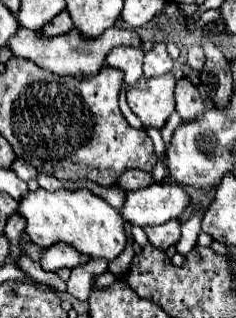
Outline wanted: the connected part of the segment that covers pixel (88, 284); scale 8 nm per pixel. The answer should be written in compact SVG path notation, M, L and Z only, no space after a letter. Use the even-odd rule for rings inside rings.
M95 259L89 261L89 263L83 263L83 265L77 265L71 269L71 277L67 281L67 291L77 297L79 301L87 301L89 293L91 293L91 287L93 287L93 279L103 275L107 271L107 263L101 261L97 263Z

